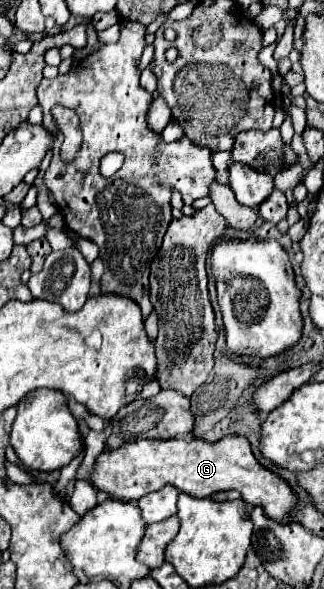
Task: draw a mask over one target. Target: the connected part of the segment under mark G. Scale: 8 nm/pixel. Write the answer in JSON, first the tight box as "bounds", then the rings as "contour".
{"bounds":[89,435,299,523],"contour":[[[227,435],[215,443],[195,437],[125,443],[117,449],[103,451],[97,457],[95,471],[89,479],[99,491],[109,493],[111,499],[119,501],[137,501],[167,483],[175,485],[181,493],[187,493],[191,497],[209,497],[217,491],[235,489],[241,493],[243,501],[249,507],[261,507],[269,519],[273,517],[273,521],[279,523],[291,521],[291,513],[299,501],[289,483],[277,473],[263,467],[255,459],[251,443],[239,435]]]}

